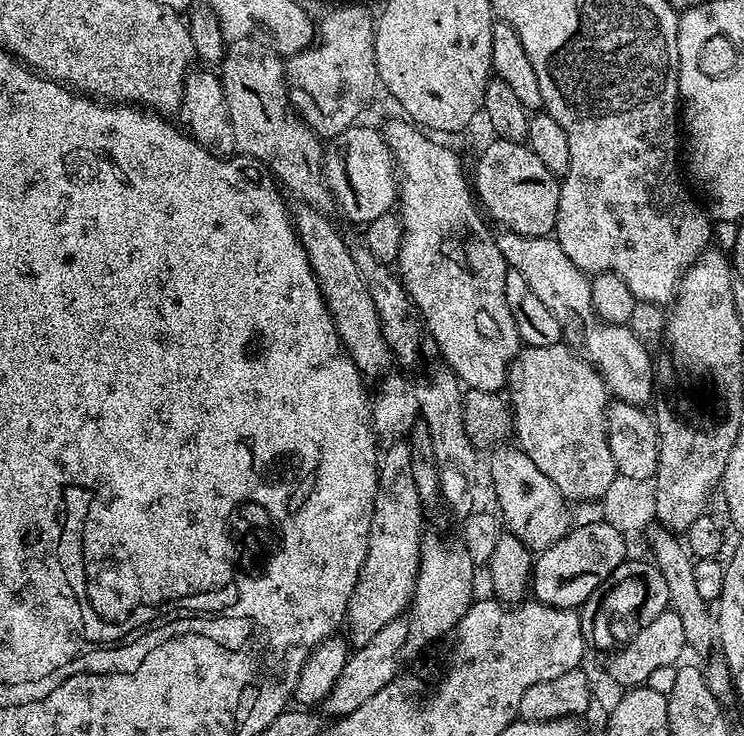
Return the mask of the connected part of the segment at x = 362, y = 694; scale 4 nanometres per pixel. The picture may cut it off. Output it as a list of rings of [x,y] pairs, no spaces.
[[[404,618],[386,622],[386,626],[382,626],[382,630],[378,630],[364,648],[357,648],[349,655],[346,666],[342,666],[342,674],[338,674],[338,682],[334,682],[324,700],[322,708],[325,713],[328,711],[332,718],[354,714],[362,702],[374,698],[378,690],[385,688],[398,675],[396,663],[400,660],[400,651],[405,651],[408,643],[408,625],[409,621]]]

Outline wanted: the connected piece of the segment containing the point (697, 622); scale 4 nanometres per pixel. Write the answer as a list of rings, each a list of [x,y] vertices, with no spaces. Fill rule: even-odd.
[[[654,526],[649,529],[648,534],[650,534],[653,563],[659,568],[668,583],[670,608],[671,611],[678,614],[682,621],[682,626],[685,627],[688,648],[698,654],[706,654],[717,643],[719,625],[715,620],[713,611],[708,610],[710,608],[709,601],[699,596],[694,579],[693,557],[688,551],[687,545],[675,533],[669,532],[666,528]]]

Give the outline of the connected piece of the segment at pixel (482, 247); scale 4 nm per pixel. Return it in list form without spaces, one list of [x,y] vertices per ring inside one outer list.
[[[399,119],[390,121],[388,129],[383,129],[382,132],[384,139],[388,142],[388,149],[392,151],[392,156],[396,159],[398,169],[398,215],[400,227],[404,230],[404,240],[400,244],[400,255],[398,257],[398,265],[400,264],[398,275],[405,290],[408,291],[409,298],[415,304],[416,311],[420,313],[420,319],[427,335],[428,332],[432,335],[432,340],[436,343],[437,350],[440,351],[439,359],[452,369],[453,374],[460,379],[461,385],[465,389],[473,388],[483,392],[500,392],[508,379],[508,365],[520,355],[522,347],[518,326],[514,326],[514,314],[510,314],[510,306],[506,306],[506,274],[510,271],[508,261],[502,258],[502,250],[498,250],[493,229],[490,230],[484,225],[485,217],[478,207],[478,201],[469,177],[468,180],[464,177],[464,164],[460,161],[459,154],[454,149],[439,144],[436,141],[439,139],[433,138],[427,131],[421,130],[407,119]]]

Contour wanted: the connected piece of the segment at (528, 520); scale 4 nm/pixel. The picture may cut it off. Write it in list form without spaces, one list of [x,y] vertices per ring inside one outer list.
[[[497,446],[491,449],[492,458],[487,461],[492,479],[490,492],[493,497],[496,495],[500,503],[498,512],[503,523],[508,523],[507,531],[519,538],[533,553],[539,554],[568,533],[570,521],[564,509],[566,499],[559,492],[558,486],[546,478],[519,447],[508,447]]]

